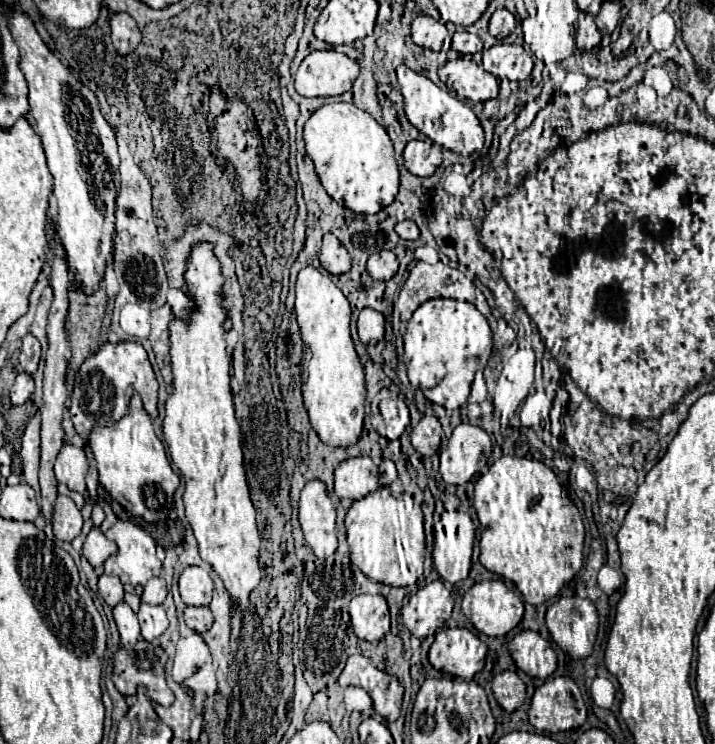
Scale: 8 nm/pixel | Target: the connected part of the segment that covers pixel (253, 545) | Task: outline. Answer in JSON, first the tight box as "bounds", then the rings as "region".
{"bounds":[164,244,260,610],"region":[[[198,244],[192,248],[188,258],[186,272],[186,292],[196,302],[196,310],[192,312],[190,322],[174,320],[170,324],[170,354],[172,354],[172,374],[174,374],[174,394],[166,400],[166,418],[164,418],[164,440],[168,444],[172,462],[178,466],[180,474],[186,480],[184,506],[186,518],[194,530],[194,536],[200,544],[200,556],[204,562],[212,566],[212,570],[222,578],[224,588],[228,590],[232,602],[246,610],[250,606],[250,592],[260,584],[260,534],[256,528],[256,510],[252,506],[244,460],[242,460],[242,438],[240,426],[234,418],[232,392],[230,392],[230,358],[226,356],[226,330],[222,324],[226,322],[226,310],[222,308],[222,272],[220,262],[212,254],[212,244]]]}

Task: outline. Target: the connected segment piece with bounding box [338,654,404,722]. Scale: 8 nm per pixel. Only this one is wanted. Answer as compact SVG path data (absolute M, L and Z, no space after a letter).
M359 654L350 656L346 668L338 678L338 683L344 688L347 686L364 688L374 702L374 710L384 720L392 722L400 716L404 688L400 686L396 676L390 676L374 668L374 664L368 658Z

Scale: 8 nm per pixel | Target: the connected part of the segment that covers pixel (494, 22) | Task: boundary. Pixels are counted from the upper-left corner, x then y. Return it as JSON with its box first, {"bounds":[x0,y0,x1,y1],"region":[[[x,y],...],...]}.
{"bounds":[490,8,516,40],"region":[[[498,8],[492,18],[490,18],[490,34],[498,40],[504,40],[508,34],[514,32],[514,26],[516,26],[516,20],[514,20],[514,15],[510,14],[506,8]]]}

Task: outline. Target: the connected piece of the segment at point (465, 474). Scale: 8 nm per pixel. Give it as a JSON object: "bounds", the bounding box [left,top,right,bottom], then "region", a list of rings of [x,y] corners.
{"bounds":[440,424,490,484],"region":[[[458,424],[448,440],[448,446],[446,450],[440,454],[440,474],[444,478],[444,482],[448,484],[466,484],[478,470],[478,462],[480,462],[480,456],[482,456],[482,450],[490,448],[490,436],[478,428],[478,426],[472,426],[472,424]]]}

